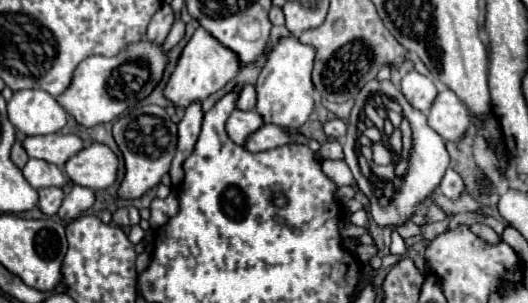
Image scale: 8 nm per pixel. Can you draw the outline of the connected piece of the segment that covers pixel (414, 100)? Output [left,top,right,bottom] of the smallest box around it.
[401,70,437,112]

